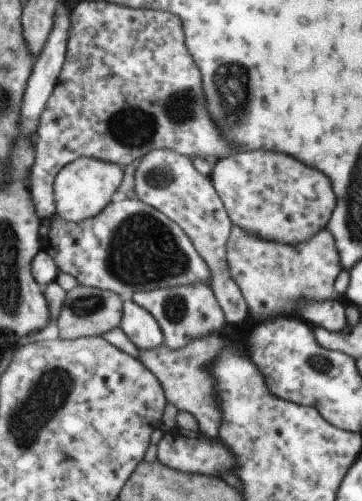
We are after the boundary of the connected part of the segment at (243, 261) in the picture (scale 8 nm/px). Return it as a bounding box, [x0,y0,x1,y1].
[224,224,342,322]

